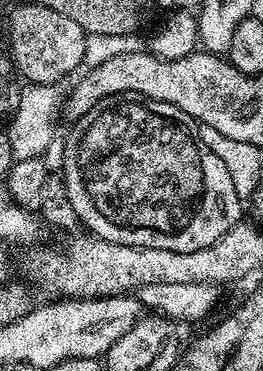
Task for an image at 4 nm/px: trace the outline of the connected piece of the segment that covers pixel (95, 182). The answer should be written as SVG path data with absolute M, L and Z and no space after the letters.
M121 93L109 95L101 98L99 102L85 114L82 120L74 122L71 134L67 137L67 146L63 149L63 170L61 176L67 185L69 199L73 211L79 216L80 222L84 226L88 225L90 232L99 237L102 241L112 241L122 245L132 245L133 247L157 247L161 251L201 251L201 247L209 247L217 243L226 235L234 225L238 225L244 216L244 202L237 195L233 187L233 179L229 179L229 171L225 171L225 163L209 151L209 147L203 145L202 140L190 137L181 126L188 124L189 118L185 111L175 107L172 103L159 102L157 99L147 98L145 95L135 93Z

